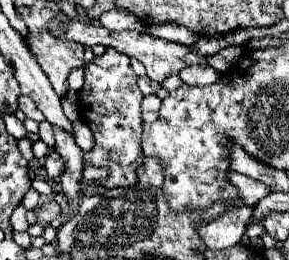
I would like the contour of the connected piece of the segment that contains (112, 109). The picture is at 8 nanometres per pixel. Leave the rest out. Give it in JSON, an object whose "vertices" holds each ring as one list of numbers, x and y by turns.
{"vertices":[[107,48,103,56,97,56,85,66,85,84,77,92,77,108,81,122,85,122,95,136,95,146,83,154,83,166,107,168,109,174,99,182,107,190,135,184,137,168,145,162,141,150,141,100,143,94,137,88,137,74,131,70,129,56]]}

